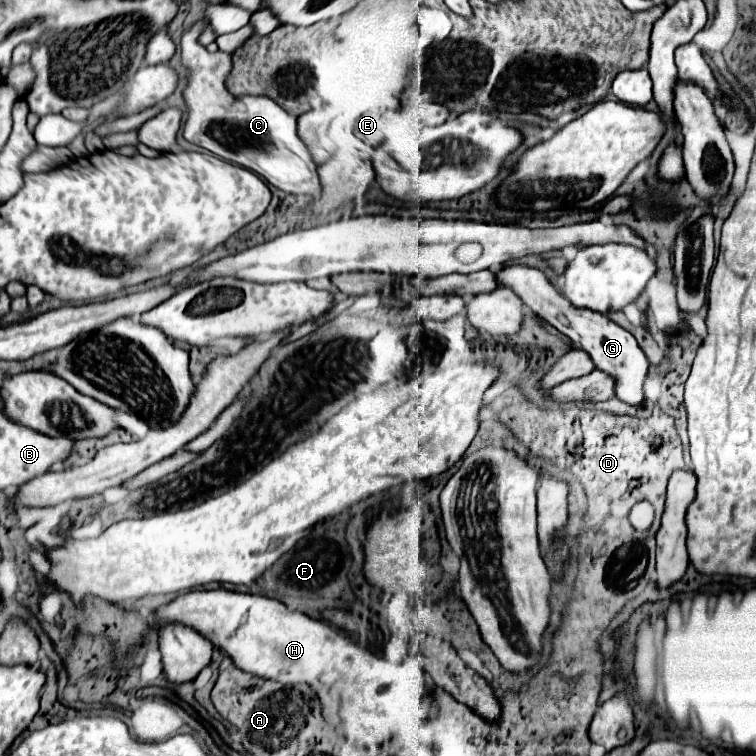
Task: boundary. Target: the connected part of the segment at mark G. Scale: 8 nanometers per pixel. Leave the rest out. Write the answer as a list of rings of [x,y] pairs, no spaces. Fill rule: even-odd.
[[[508,266],[508,268],[494,272],[494,278],[496,278],[498,286],[514,290],[524,300],[524,304],[528,308],[532,308],[532,312],[536,312],[540,318],[544,318],[548,324],[552,324],[558,332],[568,336],[574,346],[578,344],[578,348],[588,352],[588,356],[592,358],[592,362],[596,364],[598,370],[612,374],[612,378],[616,378],[616,396],[620,400],[624,400],[628,404],[642,404],[642,400],[644,400],[642,382],[644,382],[644,376],[648,374],[648,360],[646,360],[644,352],[640,350],[636,338],[628,330],[610,322],[604,314],[596,314],[592,310],[572,306],[548,282],[548,278],[542,270],[528,268],[528,266]]]

